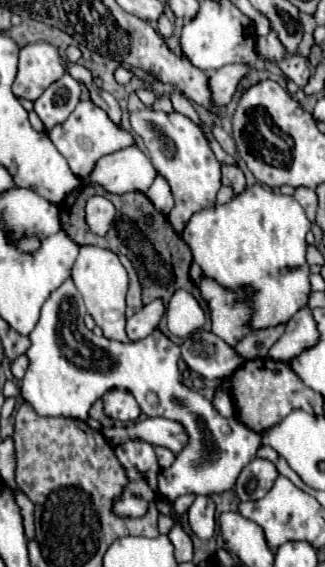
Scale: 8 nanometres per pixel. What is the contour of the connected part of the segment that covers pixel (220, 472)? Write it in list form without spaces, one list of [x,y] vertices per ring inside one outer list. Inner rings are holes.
[[[68,278],[42,306],[42,316],[30,334],[32,346],[26,356],[30,360],[22,378],[22,398],[32,404],[40,416],[68,416],[86,420],[92,404],[108,390],[120,388],[134,394],[146,416],[162,416],[184,424],[190,440],[176,456],[176,462],[162,470],[158,478],[160,494],[174,502],[182,494],[220,494],[230,490],[240,470],[254,458],[260,446],[260,434],[250,430],[236,416],[224,418],[210,400],[186,388],[180,382],[180,348],[160,330],[136,342],[118,342],[110,338],[94,338],[84,326],[86,306],[82,294]]]

